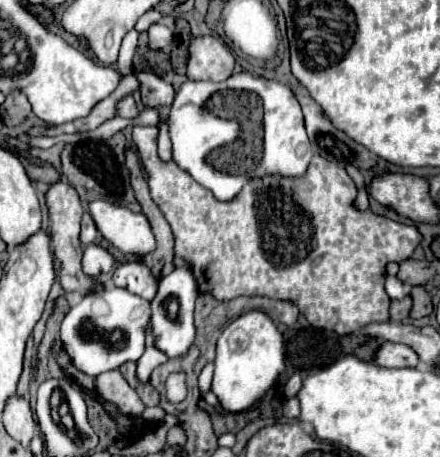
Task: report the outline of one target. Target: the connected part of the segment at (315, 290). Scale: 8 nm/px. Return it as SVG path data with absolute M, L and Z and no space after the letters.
M133 126L133 144L137 148L139 160L143 164L143 170L149 174L147 184L151 190L151 198L155 200L155 204L161 208L163 216L167 218L173 234L175 234L175 252L177 256L189 260L193 264L193 276L199 284L199 292L209 292L213 294L217 300L225 302L225 300L233 300L237 296L267 296L267 298L275 298L275 300L291 300L297 304L297 308L301 310L301 314L309 320L311 326L321 328L321 330L333 330L337 334L355 334L361 332L367 324L371 322L389 322L389 296L383 288L385 284L385 276L387 276L387 264L389 262L397 262L401 264L403 260L411 258L411 254L415 252L415 248L421 242L421 232L415 226L407 226L403 222L395 222L391 218L379 216L375 212L371 212L371 208L367 208L365 212L355 208L355 184L349 178L349 174L345 172L345 168L325 160L323 156L313 156L307 172L299 178L285 178L279 174L269 174L263 178L249 178L243 186L243 190L231 200L231 202L221 202L213 196L211 190L203 188L201 184L197 184L193 180L193 176L185 170L181 170L173 160L163 162L157 154L157 132L159 128L155 126Z

